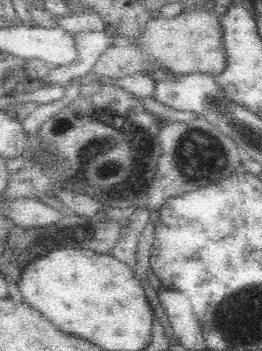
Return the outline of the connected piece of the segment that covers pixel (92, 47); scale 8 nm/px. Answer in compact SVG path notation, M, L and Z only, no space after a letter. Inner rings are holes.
M106 30L79 31L74 36L77 54L75 60L63 66L50 67L40 85L64 84L78 77L86 77L98 61L98 57L110 47L112 36Z

